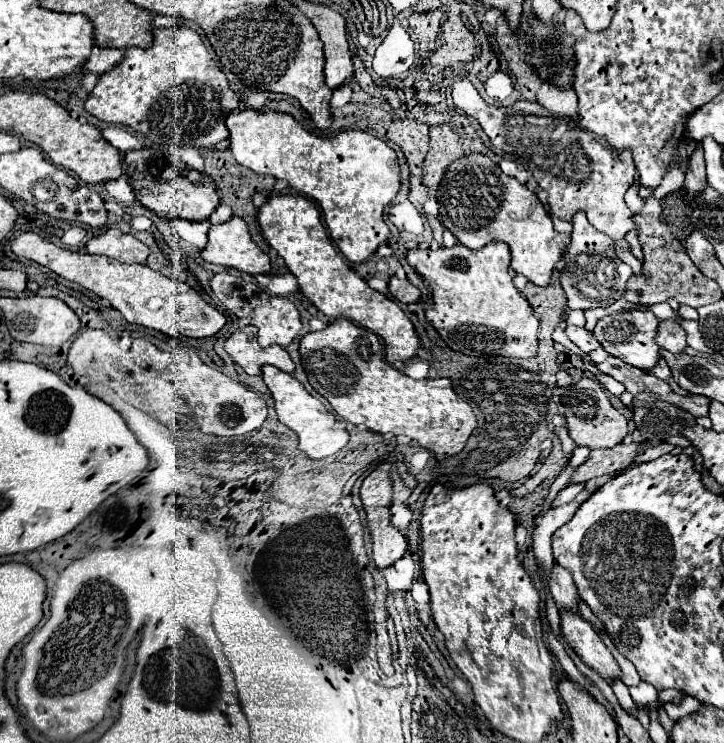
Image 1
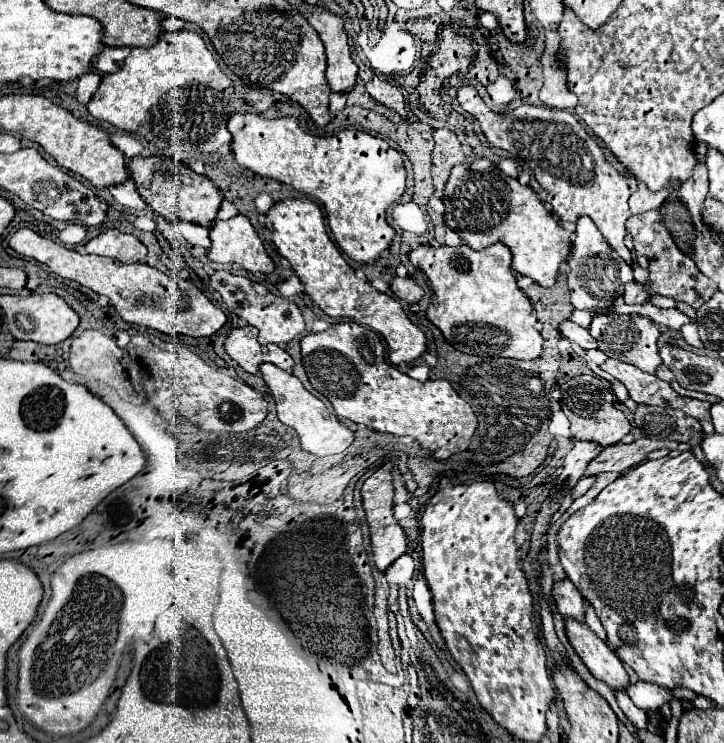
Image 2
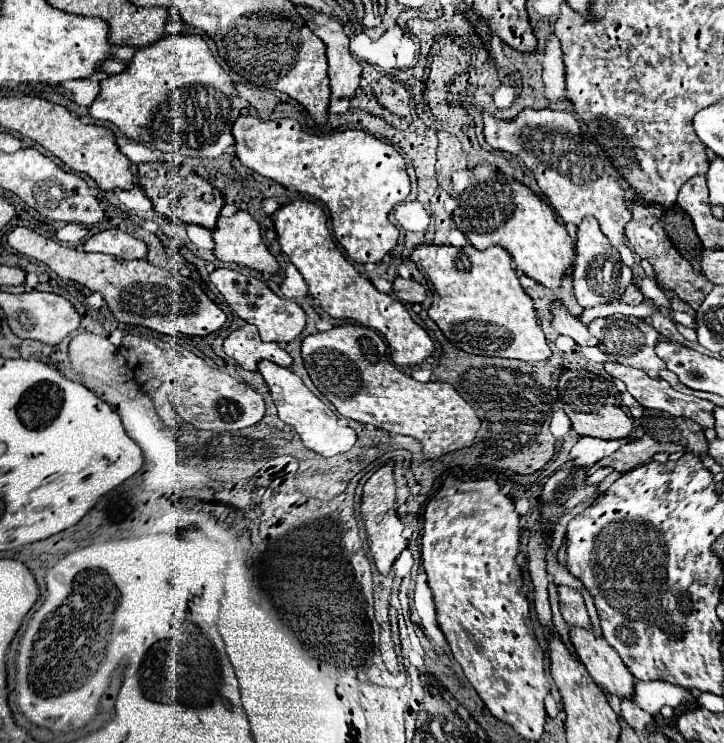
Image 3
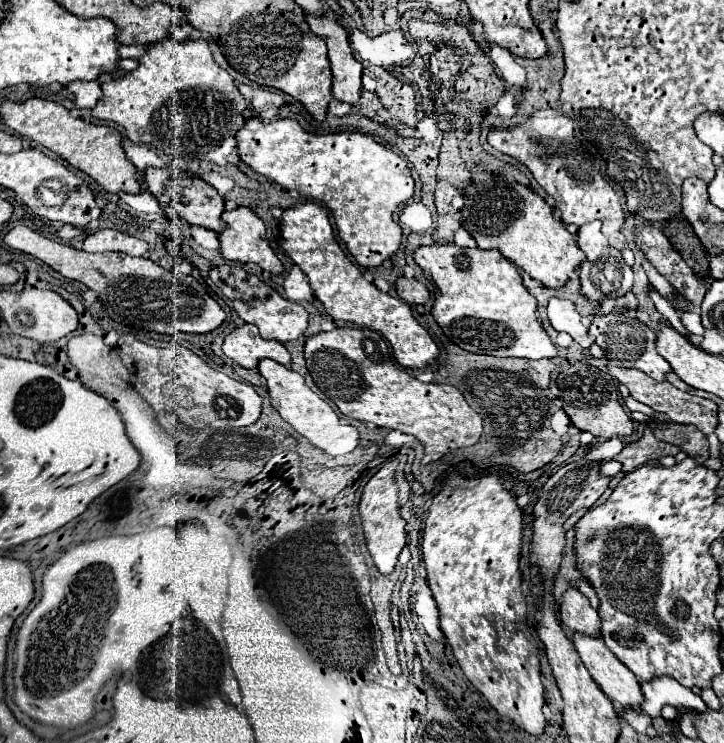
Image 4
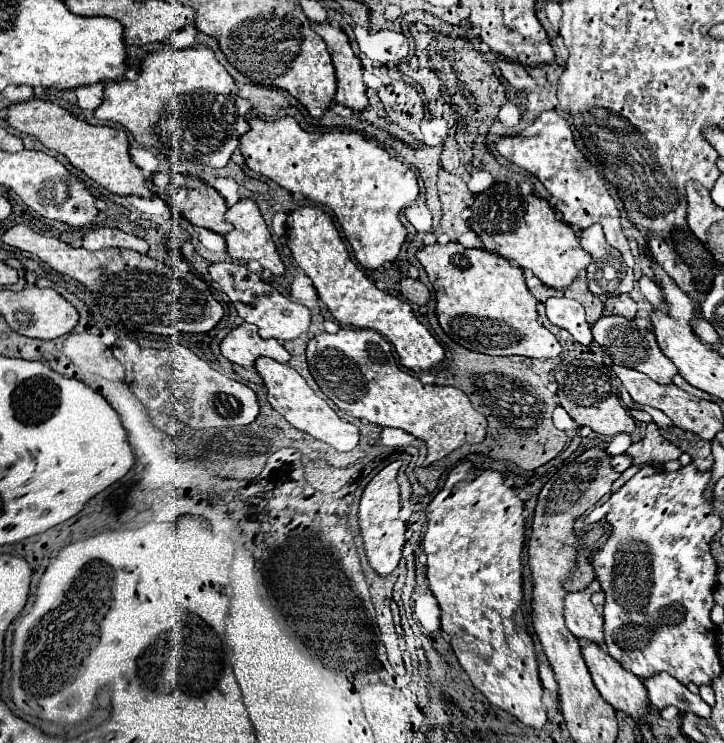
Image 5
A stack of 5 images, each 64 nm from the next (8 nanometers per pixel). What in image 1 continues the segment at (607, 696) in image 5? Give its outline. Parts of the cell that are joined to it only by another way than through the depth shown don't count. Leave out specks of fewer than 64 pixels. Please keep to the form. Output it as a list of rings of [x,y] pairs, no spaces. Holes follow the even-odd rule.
[[[560,612],[560,626],[566,642],[582,658],[584,664],[588,664],[604,680],[622,678],[622,670],[618,662],[604,646],[598,632],[586,620],[582,620],[582,616],[572,616],[572,612]]]

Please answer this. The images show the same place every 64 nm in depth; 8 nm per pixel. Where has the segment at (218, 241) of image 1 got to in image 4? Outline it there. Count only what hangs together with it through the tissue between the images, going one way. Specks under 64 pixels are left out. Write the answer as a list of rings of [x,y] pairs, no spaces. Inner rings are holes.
[[[238,206],[230,212],[224,212],[222,220],[228,224],[228,228],[220,232],[218,238],[222,246],[220,252],[226,260],[244,264],[256,262],[262,270],[268,270],[270,274],[284,272],[282,262],[270,248],[266,226],[254,210],[250,210],[248,206]]]

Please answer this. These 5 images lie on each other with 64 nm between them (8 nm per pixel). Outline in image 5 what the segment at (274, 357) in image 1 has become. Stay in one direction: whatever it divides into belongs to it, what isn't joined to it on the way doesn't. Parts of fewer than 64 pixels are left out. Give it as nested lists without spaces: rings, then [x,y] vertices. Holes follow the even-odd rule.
[[[248,322],[234,328],[220,342],[220,350],[222,350],[224,358],[228,358],[230,362],[240,364],[244,368],[254,366],[256,358],[260,358],[260,356],[268,356],[276,362],[288,362],[288,358],[290,358],[290,354],[286,352],[286,348],[278,340],[260,338],[258,328]]]

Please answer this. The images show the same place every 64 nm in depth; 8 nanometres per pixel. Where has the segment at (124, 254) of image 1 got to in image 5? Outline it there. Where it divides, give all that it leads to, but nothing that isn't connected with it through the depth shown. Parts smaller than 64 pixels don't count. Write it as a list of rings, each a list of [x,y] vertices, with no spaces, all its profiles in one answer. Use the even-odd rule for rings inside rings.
[[[96,228],[90,230],[84,240],[82,246],[86,250],[102,250],[102,248],[130,248],[136,250],[140,254],[148,252],[148,242],[134,236],[134,234],[126,234],[122,230],[116,228]]]

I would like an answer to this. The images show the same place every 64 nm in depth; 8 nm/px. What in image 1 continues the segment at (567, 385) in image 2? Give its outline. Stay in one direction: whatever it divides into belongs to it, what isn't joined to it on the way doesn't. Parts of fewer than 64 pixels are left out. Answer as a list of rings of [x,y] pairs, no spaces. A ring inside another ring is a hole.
[[[584,376],[584,378],[580,378],[576,384],[558,388],[558,396],[560,396],[562,412],[564,412],[566,420],[568,420],[568,434],[570,434],[570,438],[572,438],[578,446],[588,446],[588,448],[592,448],[592,450],[594,450],[594,448],[612,448],[612,446],[620,444],[620,442],[624,440],[624,436],[628,434],[628,420],[626,420],[626,416],[620,414],[620,412],[612,406],[612,402],[610,402],[610,398],[608,398],[604,386],[598,382],[598,378],[586,378],[586,376]]]

